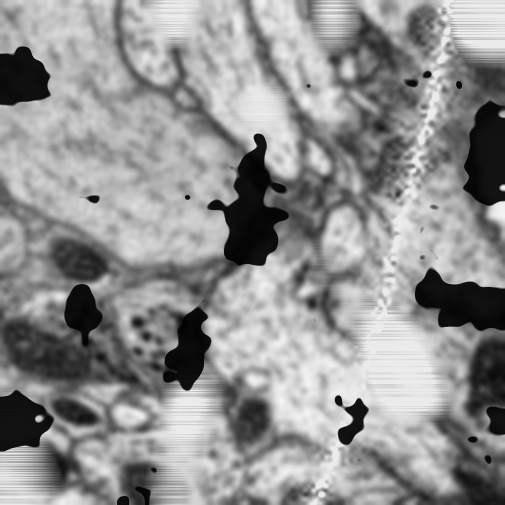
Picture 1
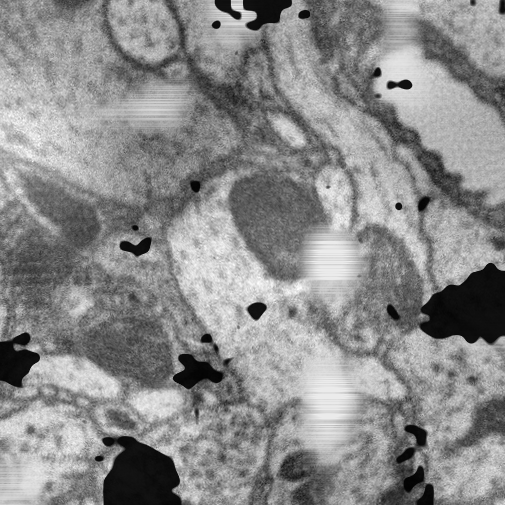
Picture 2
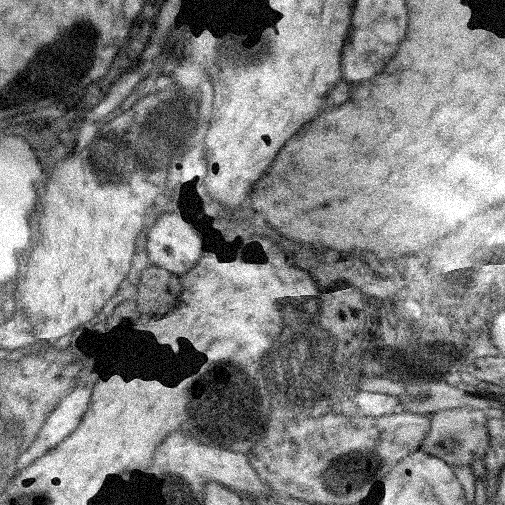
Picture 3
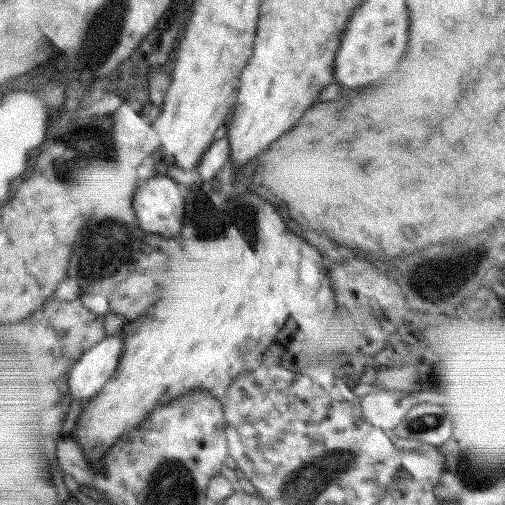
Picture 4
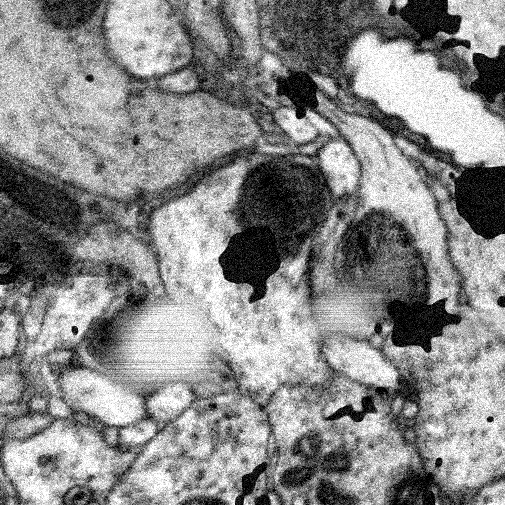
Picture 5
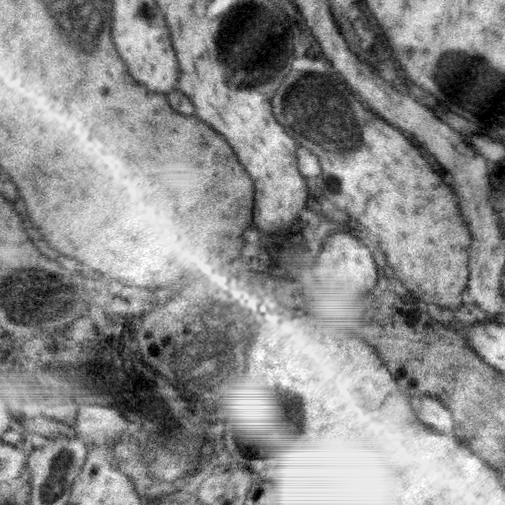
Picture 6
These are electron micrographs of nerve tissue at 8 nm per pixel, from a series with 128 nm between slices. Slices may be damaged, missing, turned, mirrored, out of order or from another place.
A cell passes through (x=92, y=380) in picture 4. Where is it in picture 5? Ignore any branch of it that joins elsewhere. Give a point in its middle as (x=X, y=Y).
(x=360, y=362)

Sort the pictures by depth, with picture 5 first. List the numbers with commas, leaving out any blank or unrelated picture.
5, 2, 4, 1, 3, 6

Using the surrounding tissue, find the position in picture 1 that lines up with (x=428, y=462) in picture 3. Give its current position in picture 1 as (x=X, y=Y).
(x=68, y=487)

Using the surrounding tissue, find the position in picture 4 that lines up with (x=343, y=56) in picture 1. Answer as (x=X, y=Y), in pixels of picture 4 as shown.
(x=169, y=59)

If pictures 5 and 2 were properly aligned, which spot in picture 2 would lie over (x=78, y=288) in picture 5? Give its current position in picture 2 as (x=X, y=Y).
(x=79, y=286)

